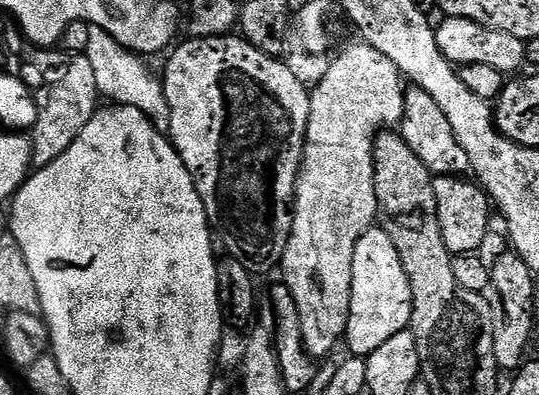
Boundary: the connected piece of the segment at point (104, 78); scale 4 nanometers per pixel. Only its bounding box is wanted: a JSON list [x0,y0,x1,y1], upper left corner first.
[84,25,170,135]

